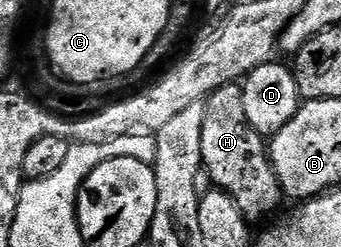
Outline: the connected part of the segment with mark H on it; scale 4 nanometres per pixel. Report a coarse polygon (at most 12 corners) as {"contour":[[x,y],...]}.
{"contour":[[242,87],[204,99],[204,173],[243,212],[283,202]]}

